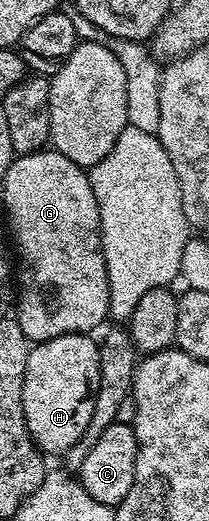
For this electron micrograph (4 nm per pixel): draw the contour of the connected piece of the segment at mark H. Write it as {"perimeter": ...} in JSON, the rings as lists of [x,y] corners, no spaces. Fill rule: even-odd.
{"perimeter":[[[64,334],[63,336],[55,336],[46,342],[36,343],[30,349],[27,356],[27,372],[23,376],[23,416],[25,417],[25,427],[27,432],[33,437],[33,442],[41,451],[42,455],[57,454],[64,456],[67,451],[77,443],[79,436],[83,436],[83,432],[87,432],[87,424],[91,424],[91,412],[95,412],[95,396],[99,388],[99,364],[101,363],[101,347],[98,339],[89,334]]]}

